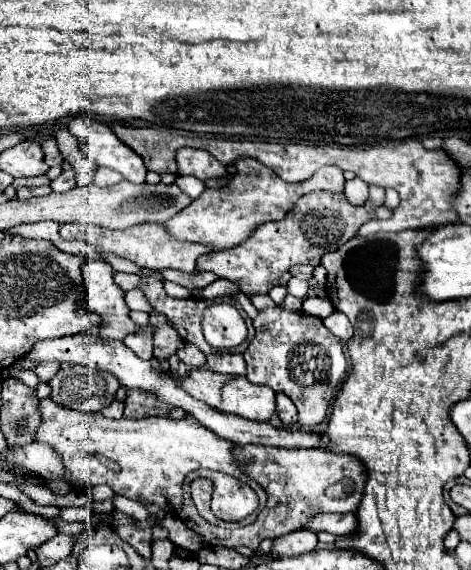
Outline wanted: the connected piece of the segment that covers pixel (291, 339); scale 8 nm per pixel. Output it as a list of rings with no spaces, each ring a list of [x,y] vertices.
[[[285,307],[259,311],[253,327],[255,337],[243,353],[247,363],[245,377],[251,383],[267,385],[273,391],[287,395],[299,411],[299,425],[319,425],[327,415],[333,393],[347,377],[349,363],[343,355],[341,341],[323,325],[321,319]]]

